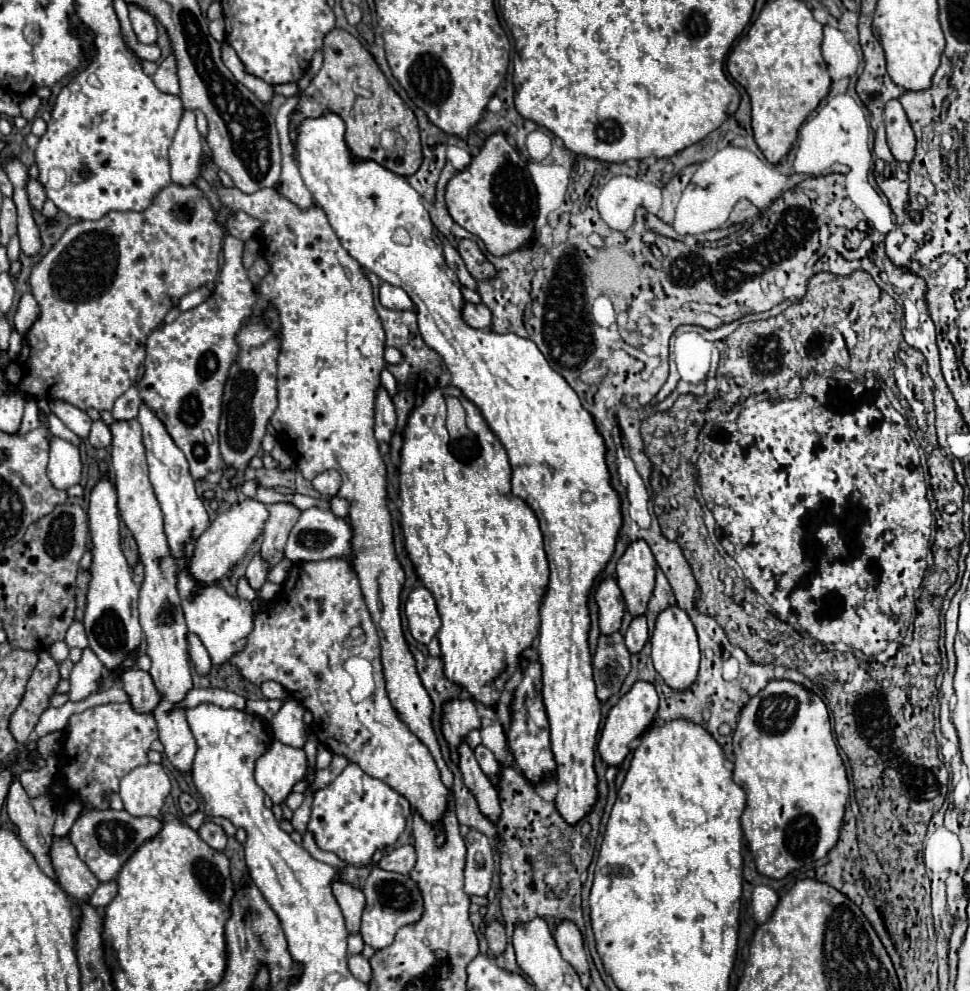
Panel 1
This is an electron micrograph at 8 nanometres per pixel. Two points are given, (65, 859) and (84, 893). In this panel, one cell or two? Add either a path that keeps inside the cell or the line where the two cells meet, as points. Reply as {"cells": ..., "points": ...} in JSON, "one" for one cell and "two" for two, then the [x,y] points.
{"cells":"one","points":[[74,871]]}

